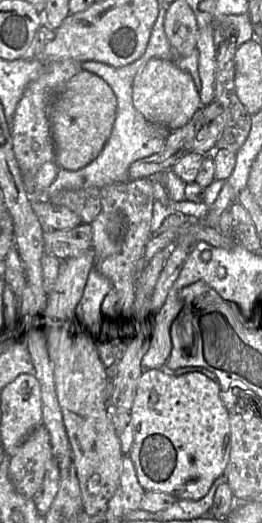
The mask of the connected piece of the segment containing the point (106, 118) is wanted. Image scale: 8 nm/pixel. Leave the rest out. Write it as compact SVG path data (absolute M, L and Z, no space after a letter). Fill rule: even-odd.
M86 70L73 76L49 105L55 162L59 168L75 171L94 160L110 137L116 113L116 96L102 78Z

